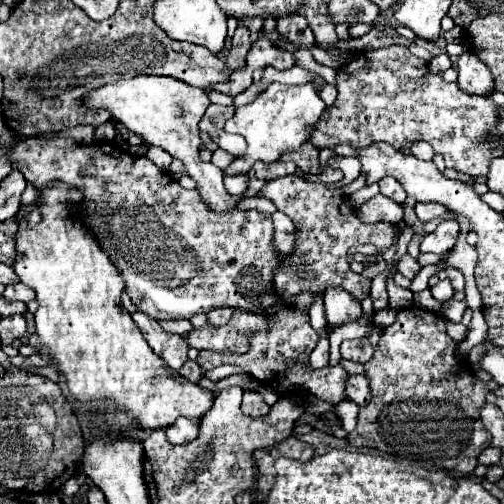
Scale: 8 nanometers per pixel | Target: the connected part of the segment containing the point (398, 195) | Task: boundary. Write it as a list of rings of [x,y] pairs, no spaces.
[[[383,178],[383,180],[379,180],[379,188],[381,188],[381,194],[383,196],[387,196],[387,198],[391,198],[393,202],[397,202],[397,204],[401,204],[401,202],[405,202],[405,198],[407,198],[407,194],[405,194],[405,190],[403,190],[403,186],[395,180],[395,178]]]

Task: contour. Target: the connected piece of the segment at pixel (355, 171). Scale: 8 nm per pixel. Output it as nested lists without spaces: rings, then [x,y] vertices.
[[[334,155],[328,160],[327,165],[333,169],[341,170],[344,174],[343,180],[340,182],[327,184],[327,187],[330,189],[352,183],[361,172],[361,163],[356,157],[339,157]]]

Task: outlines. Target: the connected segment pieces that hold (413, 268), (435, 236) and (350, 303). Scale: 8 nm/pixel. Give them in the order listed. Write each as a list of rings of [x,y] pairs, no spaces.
[[[405,254],[405,256],[401,256],[399,260],[397,260],[397,272],[401,272],[403,276],[407,276],[407,278],[413,278],[417,272],[419,272],[419,264],[417,264],[417,260],[413,258],[413,256],[409,256],[409,254]]]
[[[445,220],[437,226],[437,230],[429,236],[423,238],[421,242],[421,252],[435,252],[435,254],[443,254],[447,250],[451,250],[457,242],[459,236],[459,224],[455,220]]]
[[[331,286],[331,290],[327,290],[325,312],[327,312],[327,322],[333,328],[339,328],[363,314],[361,304],[355,302],[355,298],[351,298],[351,294],[347,294],[345,290],[339,290],[339,286],[337,288]]]

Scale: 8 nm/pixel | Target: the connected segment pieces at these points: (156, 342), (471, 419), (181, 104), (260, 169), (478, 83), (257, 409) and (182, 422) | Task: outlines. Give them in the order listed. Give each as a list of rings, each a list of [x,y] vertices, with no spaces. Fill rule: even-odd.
[[[135,312],[133,320],[139,326],[139,330],[143,332],[143,338],[147,340],[151,350],[157,356],[161,356],[173,370],[179,370],[183,366],[183,362],[187,360],[187,350],[189,350],[187,342],[177,334],[165,332],[157,320],[147,318],[147,314],[143,314],[143,312]]]
[[[419,306],[401,310],[397,320],[381,332],[373,360],[363,364],[373,398],[365,408],[361,408],[357,428],[347,438],[349,444],[357,448],[375,448],[425,470],[471,474],[479,464],[479,454],[491,444],[491,436],[483,430],[479,418],[479,410],[487,404],[485,396],[491,390],[465,362],[461,364],[455,350],[457,344],[447,336],[447,324],[439,314],[427,312]]]
[[[135,76],[129,80],[117,80],[103,88],[93,90],[85,98],[87,108],[107,108],[111,110],[113,118],[125,124],[131,132],[139,134],[147,144],[159,146],[167,150],[173,158],[179,158],[189,176],[197,182],[199,194],[215,212],[227,212],[243,200],[243,196],[231,196],[223,184],[223,171],[212,163],[201,162],[199,157],[200,146],[205,144],[199,132],[199,120],[203,118],[209,98],[205,90],[195,86],[187,86],[175,78],[167,76]]]
[[[255,162],[255,166],[249,172],[249,178],[261,178],[261,180],[269,182],[269,180],[289,176],[289,174],[295,174],[295,172],[297,172],[295,162],[271,162],[271,164]]]
[[[463,52],[459,56],[459,78],[457,84],[463,88],[463,92],[467,94],[477,94],[477,96],[487,96],[491,94],[491,90],[495,90],[491,72],[487,70],[487,66],[477,58],[475,52]]]
[[[245,392],[243,394],[243,414],[251,416],[251,418],[259,418],[265,416],[269,412],[269,406],[263,402],[263,396],[259,392]]]
[[[179,418],[173,426],[169,426],[165,430],[165,434],[167,434],[167,440],[171,444],[187,444],[187,442],[197,438],[199,424],[193,420],[187,420],[187,418]]]

